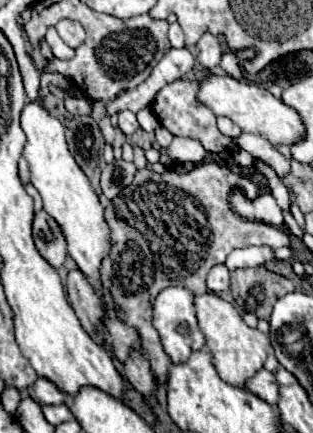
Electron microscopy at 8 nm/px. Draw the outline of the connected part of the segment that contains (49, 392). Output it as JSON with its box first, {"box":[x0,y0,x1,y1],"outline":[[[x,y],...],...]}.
{"box":[33,379,69,405],"outline":[[[37,379],[33,383],[33,391],[39,399],[39,403],[45,403],[45,405],[59,405],[59,403],[67,403],[69,401],[69,395],[63,395],[51,381],[47,379]]]}

